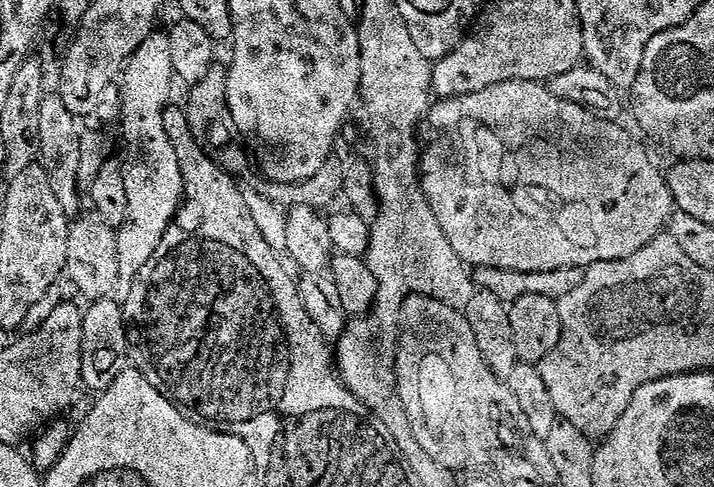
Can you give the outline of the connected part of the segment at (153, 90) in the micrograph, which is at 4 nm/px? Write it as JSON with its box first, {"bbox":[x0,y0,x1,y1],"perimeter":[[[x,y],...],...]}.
{"bbox":[116,30,184,286],"perimeter":[[[153,30],[128,59],[119,81],[120,108],[124,111],[124,132],[128,135],[128,160],[124,164],[128,219],[116,232],[118,262],[120,263],[119,283],[130,286],[136,276],[150,262],[158,242],[168,233],[180,211],[184,183],[182,170],[178,166],[178,154],[166,138],[166,126],[162,126],[162,114],[169,107],[172,96],[174,73],[170,62],[170,38],[168,32]]]}

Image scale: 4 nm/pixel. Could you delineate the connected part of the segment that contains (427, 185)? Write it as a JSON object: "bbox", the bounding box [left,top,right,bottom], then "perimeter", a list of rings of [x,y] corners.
{"bbox":[420,80,674,272],"perimeter":[[[511,80],[498,86],[490,86],[486,90],[478,90],[478,94],[456,96],[453,100],[440,100],[428,109],[426,124],[430,129],[428,148],[420,158],[420,186],[428,199],[428,207],[432,209],[434,218],[446,234],[450,246],[454,246],[454,254],[462,258],[464,263],[473,269],[501,268],[515,272],[538,272],[562,270],[563,268],[588,269],[590,265],[611,260],[625,260],[630,254],[638,254],[646,245],[653,243],[660,231],[665,231],[666,225],[674,215],[672,191],[668,189],[665,173],[656,169],[654,161],[648,157],[648,152],[632,140],[632,136],[619,123],[611,120],[601,120],[593,112],[585,111],[584,120],[572,116],[568,120],[568,112],[577,111],[574,102],[566,102],[562,98],[554,98],[550,90],[535,80]]]}

